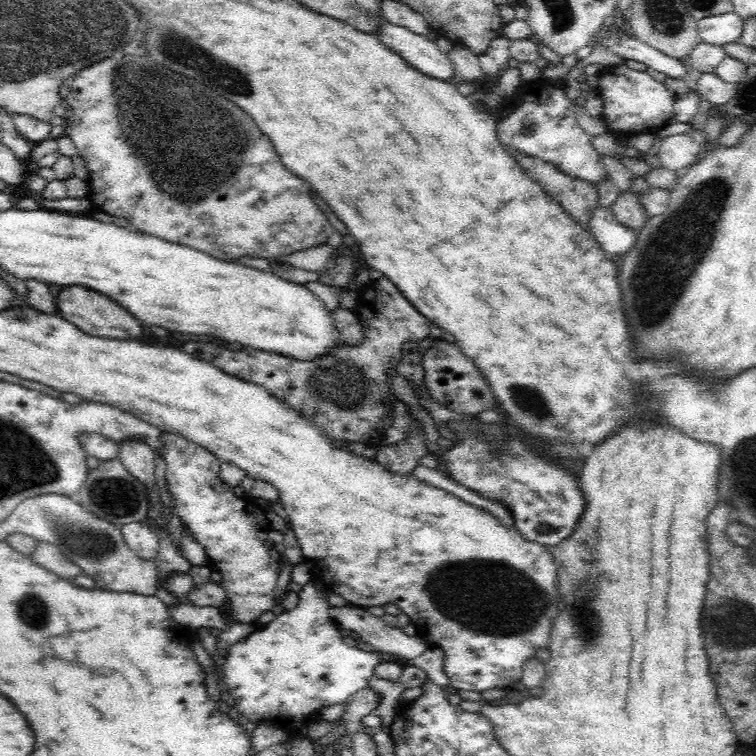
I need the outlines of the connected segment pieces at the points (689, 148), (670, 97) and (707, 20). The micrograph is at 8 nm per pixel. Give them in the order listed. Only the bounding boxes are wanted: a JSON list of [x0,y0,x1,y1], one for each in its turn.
[[657,133,700,171],[597,63,676,139],[697,12,744,46]]

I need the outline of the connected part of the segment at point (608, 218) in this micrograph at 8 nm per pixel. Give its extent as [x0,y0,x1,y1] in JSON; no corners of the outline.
[589,206,637,258]

